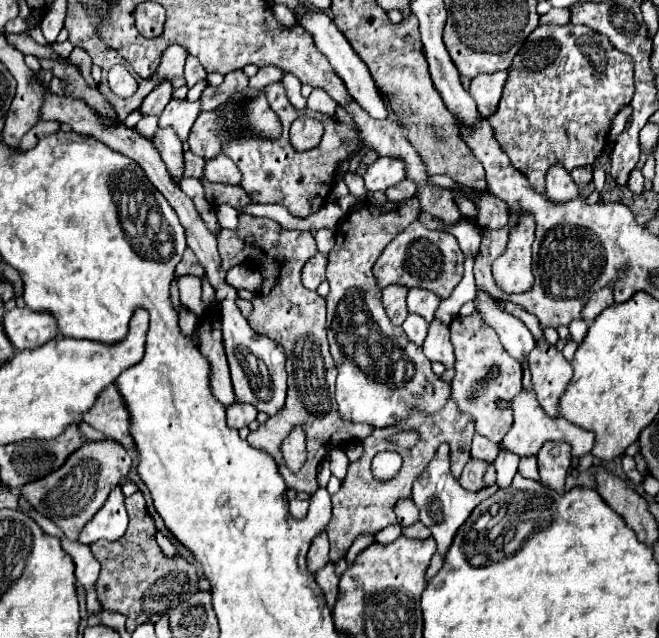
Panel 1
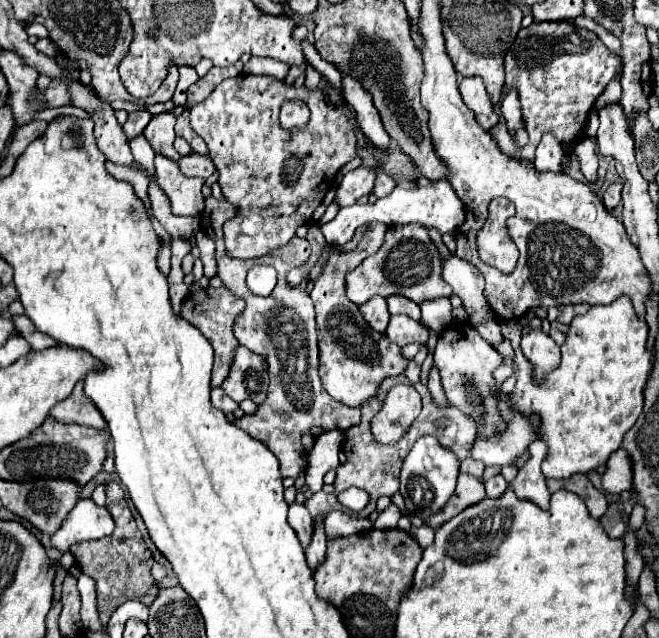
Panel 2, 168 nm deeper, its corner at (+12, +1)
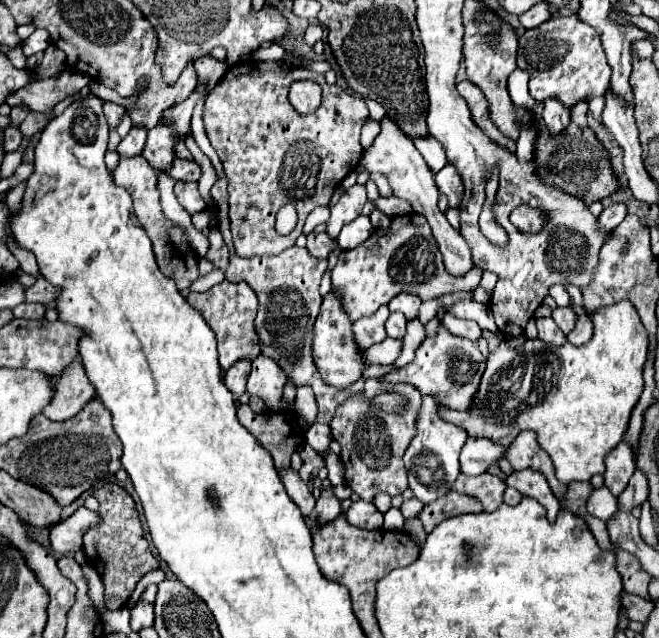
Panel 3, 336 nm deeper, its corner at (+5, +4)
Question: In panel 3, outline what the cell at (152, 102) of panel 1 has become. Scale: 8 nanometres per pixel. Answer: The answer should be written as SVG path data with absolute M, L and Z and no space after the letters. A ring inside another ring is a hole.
M131 128L131 132L127 134L127 138L123 138L121 144L117 146L119 156L121 156L121 158L133 158L133 156L139 156L139 154L143 152L145 136L147 136L147 132L143 132L141 128Z

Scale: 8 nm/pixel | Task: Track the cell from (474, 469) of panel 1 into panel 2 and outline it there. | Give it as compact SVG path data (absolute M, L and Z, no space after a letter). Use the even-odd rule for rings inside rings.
M460 473L458 483L456 483L456 491L448 501L448 507L444 507L444 515L440 515L440 523L456 517L466 507L478 503L484 497L486 497L486 493L484 493L482 483L476 477L468 475L468 473Z

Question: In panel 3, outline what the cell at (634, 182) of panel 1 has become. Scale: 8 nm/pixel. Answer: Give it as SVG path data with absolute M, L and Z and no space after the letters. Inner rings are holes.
M613 204L601 212L599 228L605 232L611 232L615 226L621 224L623 216L625 216L625 204Z

